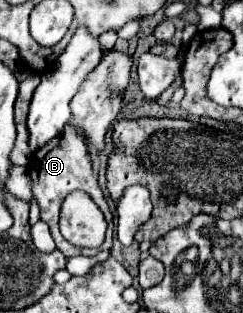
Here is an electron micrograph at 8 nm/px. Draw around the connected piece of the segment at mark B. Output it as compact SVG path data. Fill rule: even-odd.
M66 127L58 137L54 137L50 143L46 143L38 153L34 153L30 157L30 163L28 163L28 175L32 177L34 181L34 197L40 205L40 217L42 221L46 221L50 225L50 231L52 231L52 237L56 243L56 247L64 253L64 257L76 257L76 255L86 255L86 257L94 257L102 251L108 251L111 249L114 237L114 223L113 215L108 209L108 203L104 199L104 193L98 185L98 175L94 175L94 165L88 157L88 147L86 143L78 137L78 133L74 131L74 127ZM76 189L82 189L86 193L90 193L90 197L96 201L96 205L102 209L106 221L108 221L108 233L106 233L106 241L102 243L100 249L82 249L82 247L74 247L72 243L68 243L64 237L62 237L59 230L59 214L60 205L64 201L64 197Z

